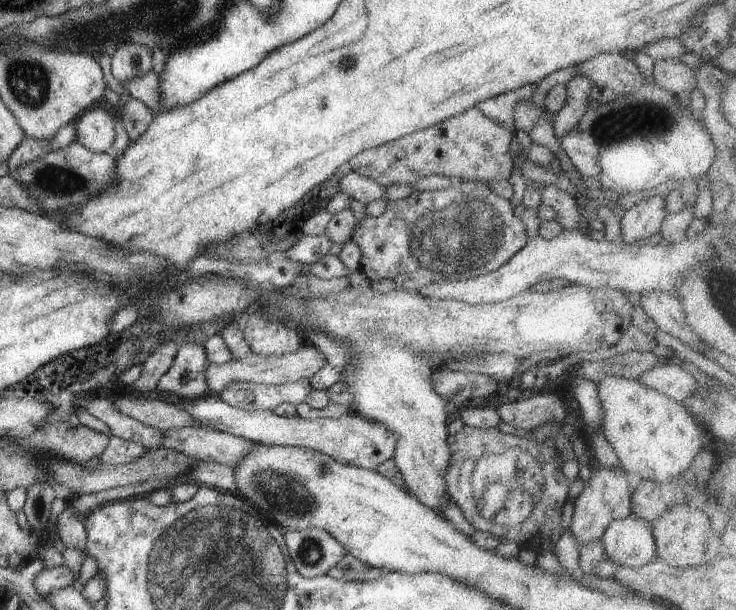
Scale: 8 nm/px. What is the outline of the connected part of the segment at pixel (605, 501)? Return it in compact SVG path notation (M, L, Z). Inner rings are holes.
M600 466L590 474L588 482L575 498L572 525L569 527L580 548L588 542L600 541L610 522L631 516L631 492L630 476L622 466L619 470Z

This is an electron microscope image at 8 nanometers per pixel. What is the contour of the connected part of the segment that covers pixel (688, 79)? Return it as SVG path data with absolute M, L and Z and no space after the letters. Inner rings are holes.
M680 59L654 62L653 80L658 86L679 96L686 96L697 86L696 73Z

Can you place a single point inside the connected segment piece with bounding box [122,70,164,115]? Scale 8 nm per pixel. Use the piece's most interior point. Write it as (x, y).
(146, 88)

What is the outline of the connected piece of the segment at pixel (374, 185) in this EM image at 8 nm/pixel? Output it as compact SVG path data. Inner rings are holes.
M356 171L348 172L340 178L338 188L342 192L346 192L350 198L365 205L374 202L374 200L388 201L387 187L367 176L358 174Z

